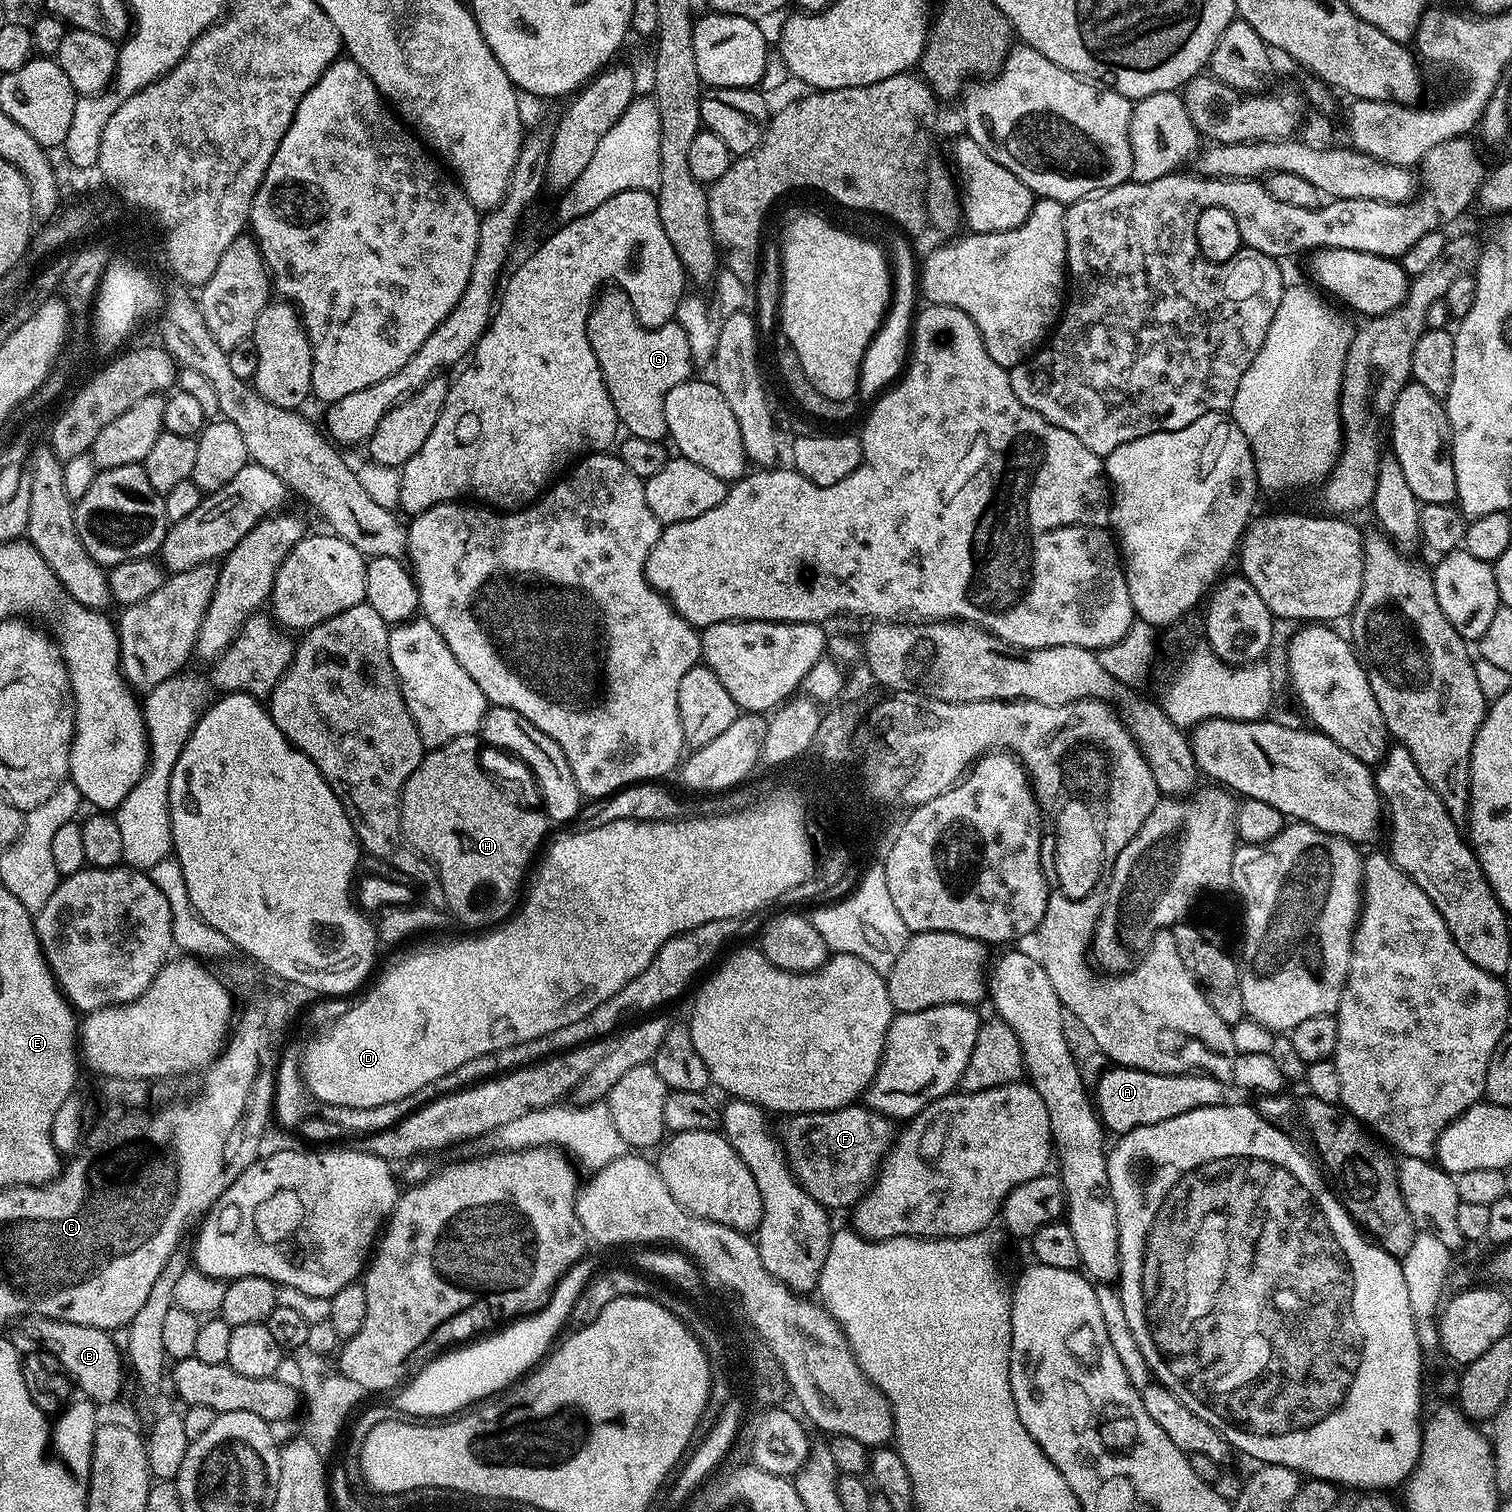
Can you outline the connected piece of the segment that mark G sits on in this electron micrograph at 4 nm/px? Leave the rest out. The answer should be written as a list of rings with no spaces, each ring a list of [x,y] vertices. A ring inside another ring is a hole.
[[[608,286],[597,295],[594,307],[588,314],[588,341],[594,350],[594,358],[598,358],[606,390],[614,402],[616,418],[623,431],[629,436],[663,441],[668,436],[664,413],[666,394],[670,394],[674,386],[685,384],[693,375],[694,361],[690,354],[690,338],[686,338],[686,330],[682,330],[682,326],[675,322],[659,326],[641,324],[624,289]]]

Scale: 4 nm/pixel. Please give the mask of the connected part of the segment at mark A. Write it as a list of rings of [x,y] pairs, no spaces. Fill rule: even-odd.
[[[1112,1066],[1101,1073],[1094,1085],[1094,1107],[1101,1124],[1109,1133],[1123,1134],[1138,1126],[1166,1122],[1166,1118],[1186,1114],[1195,1108],[1223,1104],[1226,1100],[1224,1088],[1225,1085],[1221,1081],[1207,1074],[1195,1072],[1164,1074],[1147,1072],[1141,1068]]]

